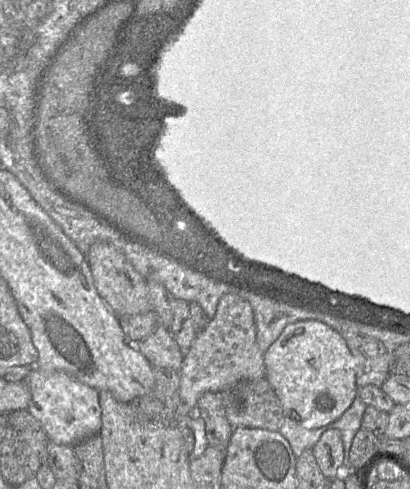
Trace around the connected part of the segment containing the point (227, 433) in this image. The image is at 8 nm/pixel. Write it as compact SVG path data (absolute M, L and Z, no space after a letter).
M203 393L197 401L196 413L205 422L208 446L227 450L234 428L226 417L220 393Z

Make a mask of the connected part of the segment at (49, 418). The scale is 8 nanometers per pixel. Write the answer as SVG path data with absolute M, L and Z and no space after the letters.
M35 367L23 380L32 395L28 410L43 425L52 442L75 446L93 435L100 434L102 409L98 389L66 372L43 374Z

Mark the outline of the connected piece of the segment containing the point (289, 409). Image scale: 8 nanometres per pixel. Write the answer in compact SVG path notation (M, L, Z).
M310 319L290 323L264 352L265 377L285 416L307 429L337 420L357 396L355 360L344 338L325 323Z

